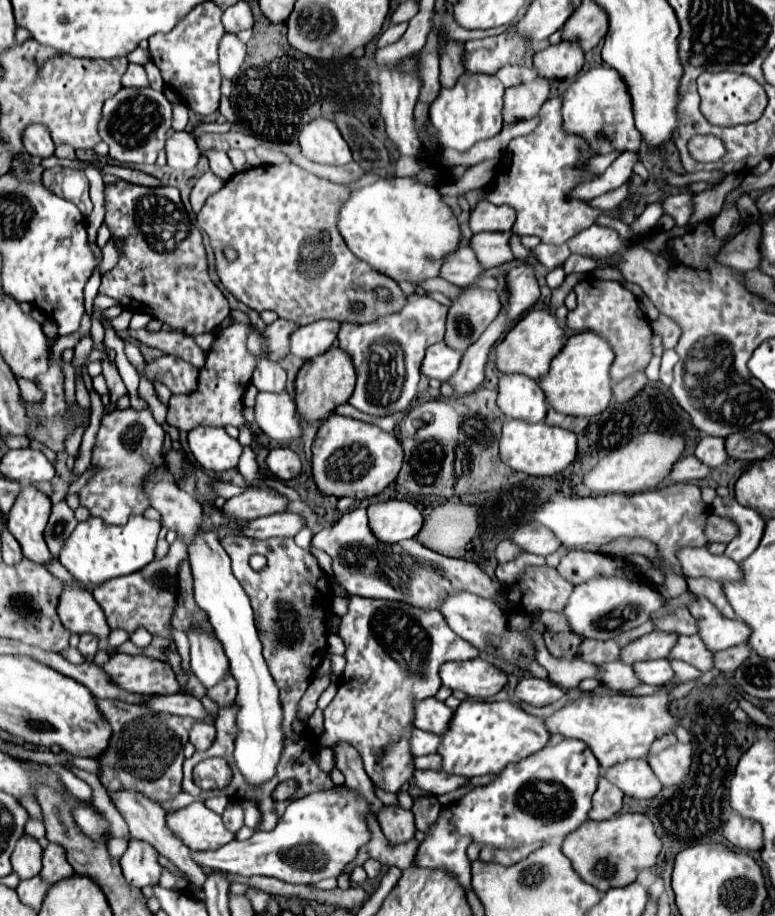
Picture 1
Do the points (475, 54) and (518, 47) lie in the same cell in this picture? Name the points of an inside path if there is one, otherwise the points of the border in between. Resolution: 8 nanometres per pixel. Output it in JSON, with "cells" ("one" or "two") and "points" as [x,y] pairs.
{"cells":"one","points":[[495,56]]}

